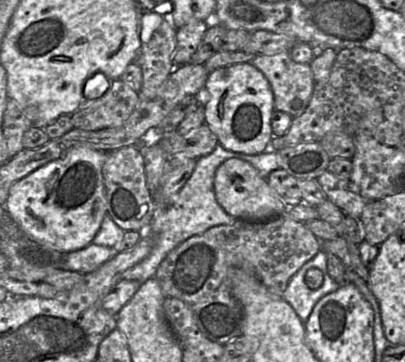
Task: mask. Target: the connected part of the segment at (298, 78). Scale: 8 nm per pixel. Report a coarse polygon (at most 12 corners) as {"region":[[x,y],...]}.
{"region":[[289,51],[250,63],[268,80],[275,110],[305,111],[315,85],[310,64]]}

